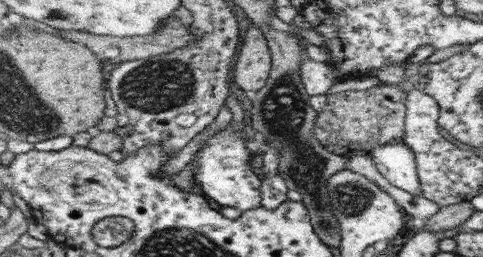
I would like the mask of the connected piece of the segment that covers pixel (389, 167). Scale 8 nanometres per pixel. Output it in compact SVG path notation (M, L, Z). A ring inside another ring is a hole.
M399 140L378 146L370 155L378 172L391 185L415 196L422 196L414 150Z

